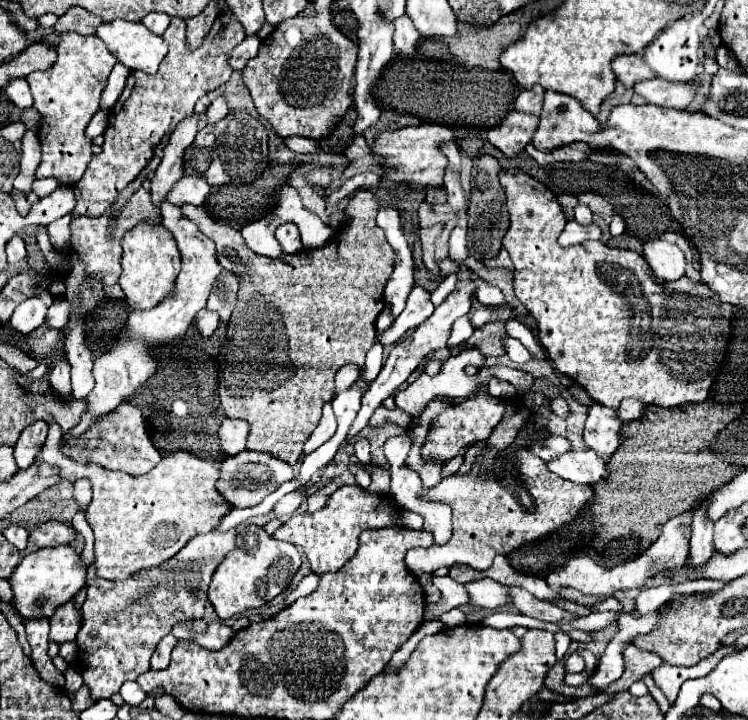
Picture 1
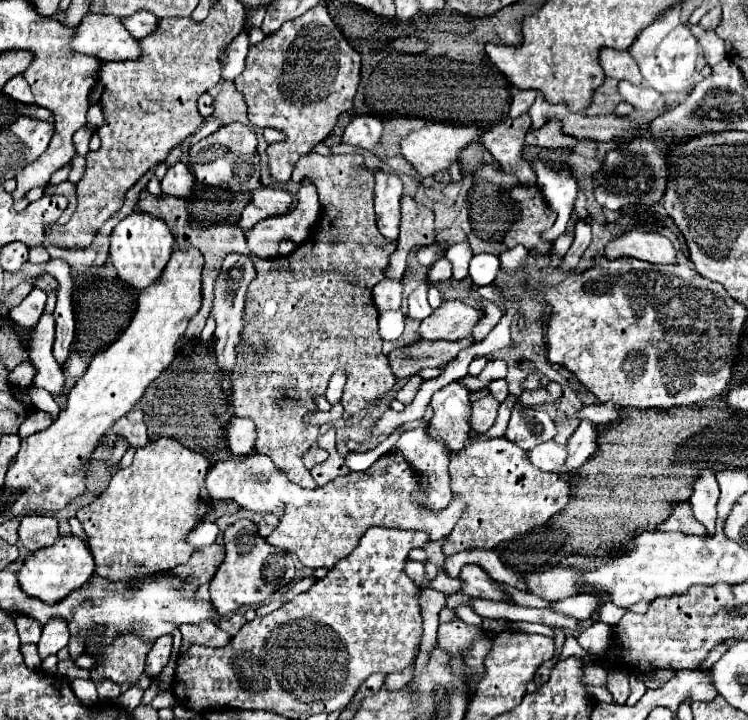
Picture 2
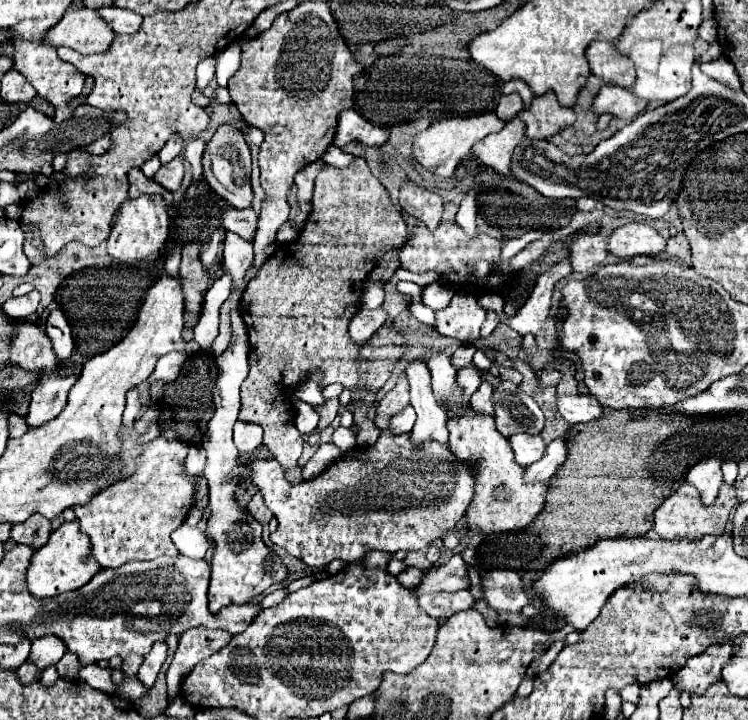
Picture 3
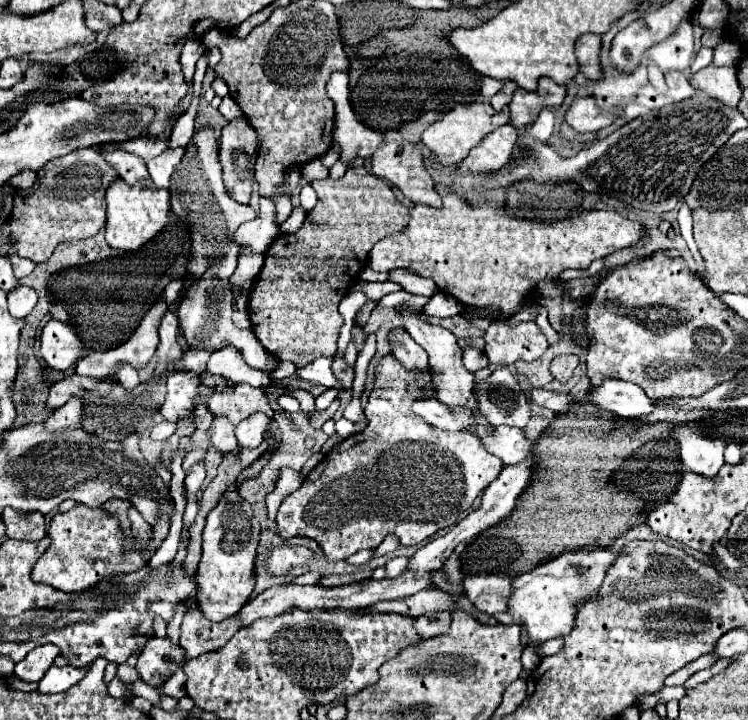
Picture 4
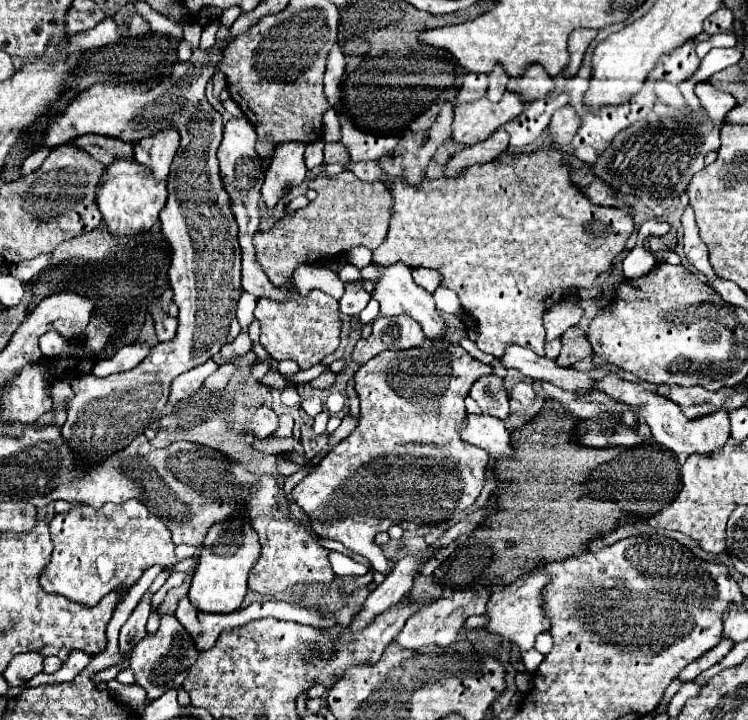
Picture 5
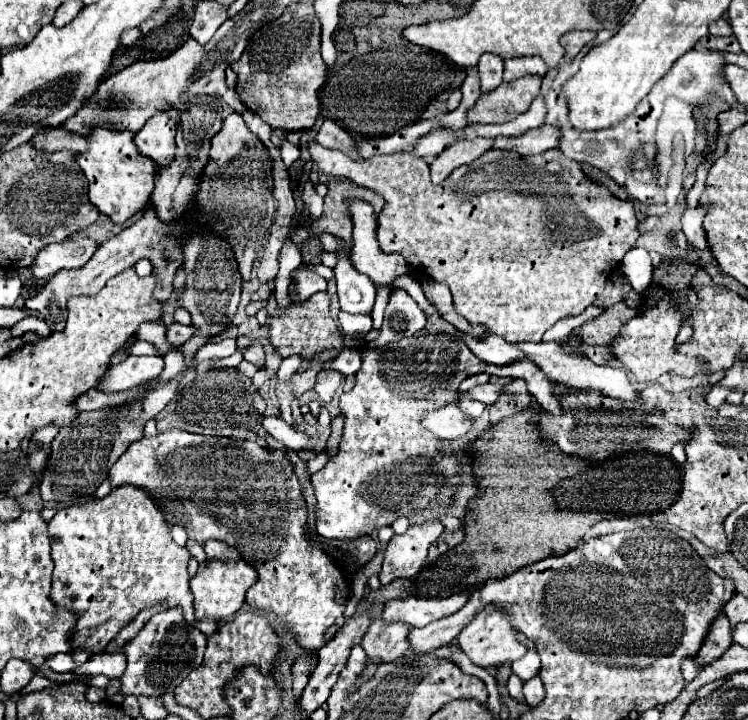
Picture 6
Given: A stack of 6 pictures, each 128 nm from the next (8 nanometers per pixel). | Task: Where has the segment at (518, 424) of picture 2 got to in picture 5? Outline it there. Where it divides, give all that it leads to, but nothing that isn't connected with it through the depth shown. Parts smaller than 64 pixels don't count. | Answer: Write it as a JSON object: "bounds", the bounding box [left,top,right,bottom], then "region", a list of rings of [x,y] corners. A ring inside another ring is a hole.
{"bounds":[470,374,508,418],"region":[[[488,374],[480,378],[482,388],[476,394],[470,394],[484,414],[490,414],[494,418],[506,418],[508,416],[508,396],[506,388],[502,384],[502,376]]]}

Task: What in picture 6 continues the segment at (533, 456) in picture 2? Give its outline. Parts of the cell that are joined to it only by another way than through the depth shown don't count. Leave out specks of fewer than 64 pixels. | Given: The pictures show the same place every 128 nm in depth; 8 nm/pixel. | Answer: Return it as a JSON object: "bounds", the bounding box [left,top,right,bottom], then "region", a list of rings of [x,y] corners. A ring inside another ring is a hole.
{"bounds":[420,404,472,440],"region":[[[446,404],[434,412],[426,412],[420,420],[422,428],[430,430],[436,438],[456,440],[462,438],[472,424],[472,418],[464,416],[454,404]]]}

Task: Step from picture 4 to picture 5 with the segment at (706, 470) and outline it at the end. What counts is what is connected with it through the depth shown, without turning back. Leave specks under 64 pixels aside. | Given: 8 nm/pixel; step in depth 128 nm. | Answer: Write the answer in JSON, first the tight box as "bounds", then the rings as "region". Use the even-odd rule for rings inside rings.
{"bounds":[594,372,730,456],"region":[[[606,372],[606,376],[596,378],[594,380],[594,388],[606,392],[614,402],[622,404],[624,408],[636,410],[638,418],[642,420],[642,424],[650,426],[650,432],[656,438],[656,442],[660,442],[662,446],[670,448],[676,454],[684,454],[684,456],[690,456],[694,452],[710,454],[716,448],[722,448],[726,438],[730,436],[730,420],[728,420],[728,412],[726,410],[718,410],[718,412],[712,412],[712,414],[696,418],[696,420],[688,420],[680,412],[676,402],[672,402],[670,398],[666,398],[662,394],[648,392],[640,384],[634,384],[630,380],[620,378],[616,372]]]}

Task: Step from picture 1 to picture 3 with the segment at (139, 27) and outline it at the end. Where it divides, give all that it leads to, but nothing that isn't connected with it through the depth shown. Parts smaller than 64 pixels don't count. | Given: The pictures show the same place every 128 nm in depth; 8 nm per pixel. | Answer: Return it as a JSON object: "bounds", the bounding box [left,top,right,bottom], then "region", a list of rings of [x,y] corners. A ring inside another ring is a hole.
{"bounds":[44,6,114,54],"region":[[[74,6],[68,8],[60,22],[44,34],[44,44],[54,48],[68,46],[80,54],[94,54],[106,52],[112,38],[114,32],[96,14],[96,10]]]}

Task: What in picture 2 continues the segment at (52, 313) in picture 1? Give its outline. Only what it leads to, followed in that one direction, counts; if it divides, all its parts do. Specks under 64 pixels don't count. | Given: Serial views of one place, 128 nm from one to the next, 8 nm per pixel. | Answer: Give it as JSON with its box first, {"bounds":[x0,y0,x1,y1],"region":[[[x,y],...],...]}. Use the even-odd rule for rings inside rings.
{"bounds":[26,314,64,398],"region":[[[42,314],[38,324],[28,332],[26,352],[28,362],[34,368],[34,388],[44,388],[54,398],[64,394],[64,374],[62,367],[53,356],[54,318],[52,314]]]}

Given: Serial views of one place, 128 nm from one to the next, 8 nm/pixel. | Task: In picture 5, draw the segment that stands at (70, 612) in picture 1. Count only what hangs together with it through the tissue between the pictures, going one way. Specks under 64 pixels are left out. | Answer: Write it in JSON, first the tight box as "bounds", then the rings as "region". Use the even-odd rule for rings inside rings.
{"bounds":[4,652,42,688],"region":[[[32,652],[32,654],[16,654],[8,668],[4,670],[4,678],[12,688],[22,686],[30,678],[34,678],[38,672],[42,672],[42,656]]]}

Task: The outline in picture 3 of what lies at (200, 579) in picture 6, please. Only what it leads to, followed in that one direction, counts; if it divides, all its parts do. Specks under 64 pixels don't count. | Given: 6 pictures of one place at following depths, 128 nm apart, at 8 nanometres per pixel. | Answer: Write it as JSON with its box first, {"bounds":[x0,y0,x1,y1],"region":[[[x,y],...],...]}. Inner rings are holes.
{"bounds":[202,310,286,614],"region":[[[232,310],[232,338],[230,346],[216,358],[218,364],[218,378],[212,388],[214,396],[214,416],[208,422],[206,436],[202,440],[202,446],[206,448],[208,462],[204,468],[204,478],[208,480],[208,496],[210,496],[210,518],[206,522],[206,536],[214,544],[214,556],[210,560],[210,610],[216,614],[220,608],[228,604],[246,604],[254,596],[262,594],[268,586],[284,580],[286,570],[282,562],[272,558],[272,552],[262,542],[262,524],[238,504],[236,500],[236,486],[244,478],[244,472],[248,472],[248,464],[240,458],[238,448],[232,440],[232,426],[236,422],[238,410],[240,410],[240,386],[248,376],[248,334],[244,328],[244,320],[238,310]],[[236,468],[244,468],[244,472],[238,478],[230,478],[230,474]]]}

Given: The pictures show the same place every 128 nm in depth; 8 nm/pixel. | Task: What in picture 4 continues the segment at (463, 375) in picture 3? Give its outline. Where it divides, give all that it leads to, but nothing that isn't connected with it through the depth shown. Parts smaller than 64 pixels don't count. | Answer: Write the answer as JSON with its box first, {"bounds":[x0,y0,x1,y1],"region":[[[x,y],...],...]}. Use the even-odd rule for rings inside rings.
{"bounds":[464,348,490,372],"region":[[[466,348],[464,350],[464,366],[470,370],[470,372],[476,372],[476,370],[480,370],[480,368],[486,368],[490,362],[488,362],[488,358],[484,356],[484,352],[482,350],[478,350],[478,348]]]}

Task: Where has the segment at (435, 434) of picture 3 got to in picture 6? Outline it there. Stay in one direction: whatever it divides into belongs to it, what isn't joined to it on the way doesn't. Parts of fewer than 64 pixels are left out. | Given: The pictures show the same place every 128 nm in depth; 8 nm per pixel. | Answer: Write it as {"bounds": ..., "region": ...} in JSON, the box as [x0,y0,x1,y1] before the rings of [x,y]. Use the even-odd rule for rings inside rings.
{"bounds":[322,288,426,376],"region":[[[396,288],[396,292],[392,292],[390,302],[386,306],[384,324],[374,344],[382,348],[390,342],[408,338],[414,332],[422,330],[424,324],[426,324],[424,310],[416,304],[416,300],[404,288]],[[344,348],[332,363],[326,363],[322,367],[322,369],[337,370],[346,376],[354,374],[358,368],[360,368],[360,356],[352,348]]]}

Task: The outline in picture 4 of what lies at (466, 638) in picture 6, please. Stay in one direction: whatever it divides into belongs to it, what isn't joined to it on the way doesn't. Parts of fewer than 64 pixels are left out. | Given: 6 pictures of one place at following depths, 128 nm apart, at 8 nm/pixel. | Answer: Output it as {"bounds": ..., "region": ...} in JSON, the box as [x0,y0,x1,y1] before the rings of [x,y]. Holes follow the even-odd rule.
{"bounds":[508,550,616,646],"region":[[[578,550],[562,554],[526,574],[520,574],[512,582],[512,596],[508,598],[508,614],[512,618],[522,620],[522,628],[528,634],[528,646],[546,642],[550,638],[568,634],[574,626],[576,616],[576,604],[580,600],[596,596],[602,578],[606,574],[606,568],[614,562],[616,552],[610,550]],[[578,568],[584,568],[580,574]]]}

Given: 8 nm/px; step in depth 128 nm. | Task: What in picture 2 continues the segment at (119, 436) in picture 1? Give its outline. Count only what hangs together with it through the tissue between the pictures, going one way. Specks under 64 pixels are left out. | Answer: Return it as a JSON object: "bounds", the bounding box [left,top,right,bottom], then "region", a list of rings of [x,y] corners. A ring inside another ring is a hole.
{"bounds":[102,410,150,446],"region":[[[130,410],[124,414],[110,430],[112,434],[106,434],[102,442],[114,444],[114,436],[122,434],[130,446],[144,446],[150,442],[150,436],[146,432],[146,422],[144,422],[144,412],[142,410]]]}

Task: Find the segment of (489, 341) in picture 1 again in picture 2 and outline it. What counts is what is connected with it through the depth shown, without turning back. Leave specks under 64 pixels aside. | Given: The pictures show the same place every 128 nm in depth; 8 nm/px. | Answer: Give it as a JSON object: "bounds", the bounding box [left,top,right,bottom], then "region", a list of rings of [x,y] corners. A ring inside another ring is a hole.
{"bounds":[388,338,474,380],"region":[[[466,338],[460,342],[416,342],[412,346],[404,346],[398,350],[392,350],[388,354],[390,368],[396,376],[396,380],[404,380],[410,374],[416,374],[420,368],[434,368],[444,362],[450,362],[456,358],[456,354],[470,346],[474,338]]]}

